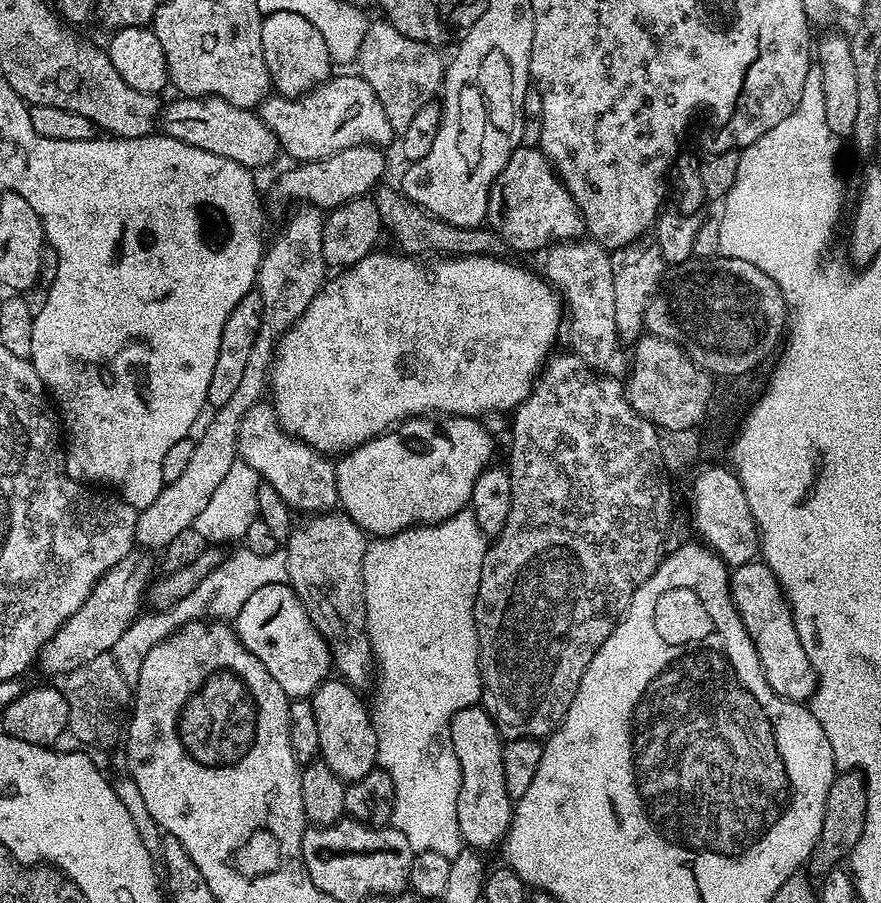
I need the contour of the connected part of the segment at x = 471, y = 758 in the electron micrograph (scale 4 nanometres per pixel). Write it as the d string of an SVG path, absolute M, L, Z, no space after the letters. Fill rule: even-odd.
M472 705L460 710L451 719L451 744L462 770L462 786L458 796L458 830L460 839L469 849L492 848L508 835L514 806L505 788L502 773L502 748L500 732L482 706Z

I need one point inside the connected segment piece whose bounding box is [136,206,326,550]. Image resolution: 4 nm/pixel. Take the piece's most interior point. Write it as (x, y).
(291, 274)

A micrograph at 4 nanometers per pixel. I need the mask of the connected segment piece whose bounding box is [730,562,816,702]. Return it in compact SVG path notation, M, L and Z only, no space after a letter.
M753 562L732 568L730 583L732 585L732 601L736 603L740 620L744 624L746 634L752 640L754 650L760 659L760 668L764 671L764 678L772 693L793 702L811 701L812 693L816 691L816 671L810 666L810 658L806 658L806 650L802 650L798 632L794 630L792 610L788 606L787 600L784 599L784 592L780 588L780 583L776 581L776 575L769 570L767 564Z

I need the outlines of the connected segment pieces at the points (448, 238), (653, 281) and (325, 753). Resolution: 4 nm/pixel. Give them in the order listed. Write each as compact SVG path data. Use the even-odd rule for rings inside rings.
M380 186L375 189L374 199L378 206L378 214L380 215L381 225L400 243L399 251L404 254L411 254L413 257L423 257L423 252L436 252L441 248L441 253L444 254L492 254L497 251L496 247L501 247L502 241L495 232L487 227L481 226L478 228L459 228L453 224L448 224L444 220L439 220L438 217L430 215L425 208L420 208L413 200L408 199L403 191L392 188L384 188Z
M641 238L611 253L614 274L614 326L621 341L640 339L650 316L652 299L658 295L665 279L666 265L655 239ZM664 276L664 277L663 277ZM660 279L661 284L660 284Z
M329 678L310 697L314 706L314 719L316 719L316 725L318 726L319 759L324 761L326 766L345 782L366 778L366 774L370 774L372 769L377 767L378 738L376 737L376 726L372 722L369 705L366 700L364 704L364 700L360 695L361 693L357 689L343 679Z

